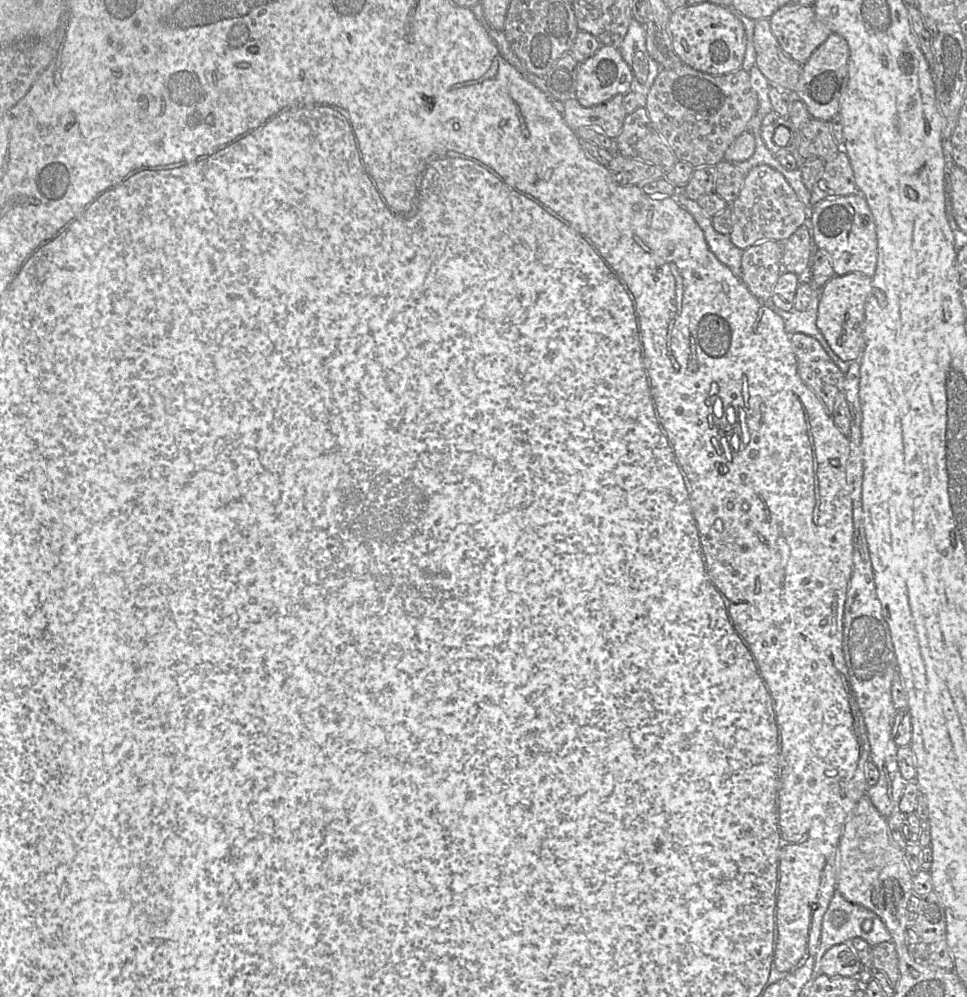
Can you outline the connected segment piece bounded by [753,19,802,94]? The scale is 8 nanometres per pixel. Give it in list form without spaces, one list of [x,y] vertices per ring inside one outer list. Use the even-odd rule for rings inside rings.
[[[768,19],[755,20],[753,43],[756,52],[755,66],[770,85],[794,94],[802,65],[784,52],[771,31]]]

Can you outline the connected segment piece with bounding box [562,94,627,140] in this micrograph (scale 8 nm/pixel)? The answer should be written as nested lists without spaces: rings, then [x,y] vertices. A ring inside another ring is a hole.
[[[618,94],[605,103],[592,107],[584,107],[576,99],[568,99],[563,102],[563,119],[573,131],[582,126],[590,126],[615,140],[627,115],[622,97],[622,94]]]

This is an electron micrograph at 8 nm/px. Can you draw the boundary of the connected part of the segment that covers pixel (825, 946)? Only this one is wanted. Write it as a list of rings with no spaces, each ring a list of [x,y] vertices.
[[[838,891],[831,898],[828,908],[823,916],[821,924],[820,941],[815,955],[815,963],[812,974],[812,981],[820,974],[821,959],[825,952],[834,945],[850,942],[851,939],[860,937],[873,947],[882,942],[891,941],[891,935],[881,919],[871,910],[852,903],[843,897]]]

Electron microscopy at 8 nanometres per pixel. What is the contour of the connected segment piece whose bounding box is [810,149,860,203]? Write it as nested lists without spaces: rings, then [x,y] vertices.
[[[843,149],[833,160],[825,162],[822,175],[810,192],[812,203],[824,198],[860,194],[849,157]]]

